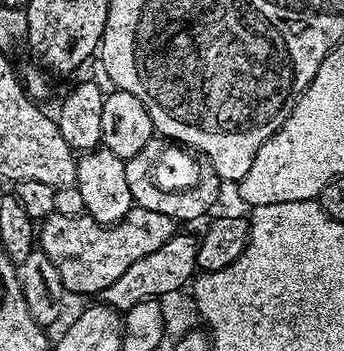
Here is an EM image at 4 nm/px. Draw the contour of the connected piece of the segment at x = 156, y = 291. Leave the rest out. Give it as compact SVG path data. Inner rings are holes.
M178 232L162 248L158 248L158 252L150 252L150 256L134 260L134 264L130 264L130 268L126 268L126 272L122 272L118 280L114 280L114 284L104 289L103 305L117 312L127 312L134 308L134 304L160 300L163 299L163 294L174 293L184 281L187 283L197 273L196 243L197 241L190 235Z

